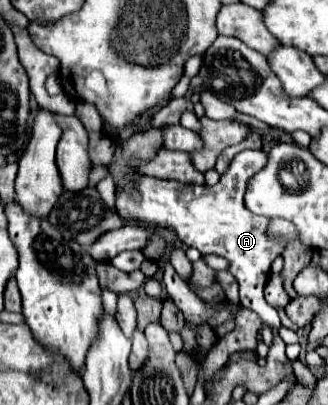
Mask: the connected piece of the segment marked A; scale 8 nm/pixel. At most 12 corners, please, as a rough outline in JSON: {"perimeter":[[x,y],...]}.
{"perimeter":[[241,151],[215,187],[137,175],[127,221],[171,227],[225,257],[241,305],[281,327],[263,297],[283,241],[243,203],[265,151]]}

